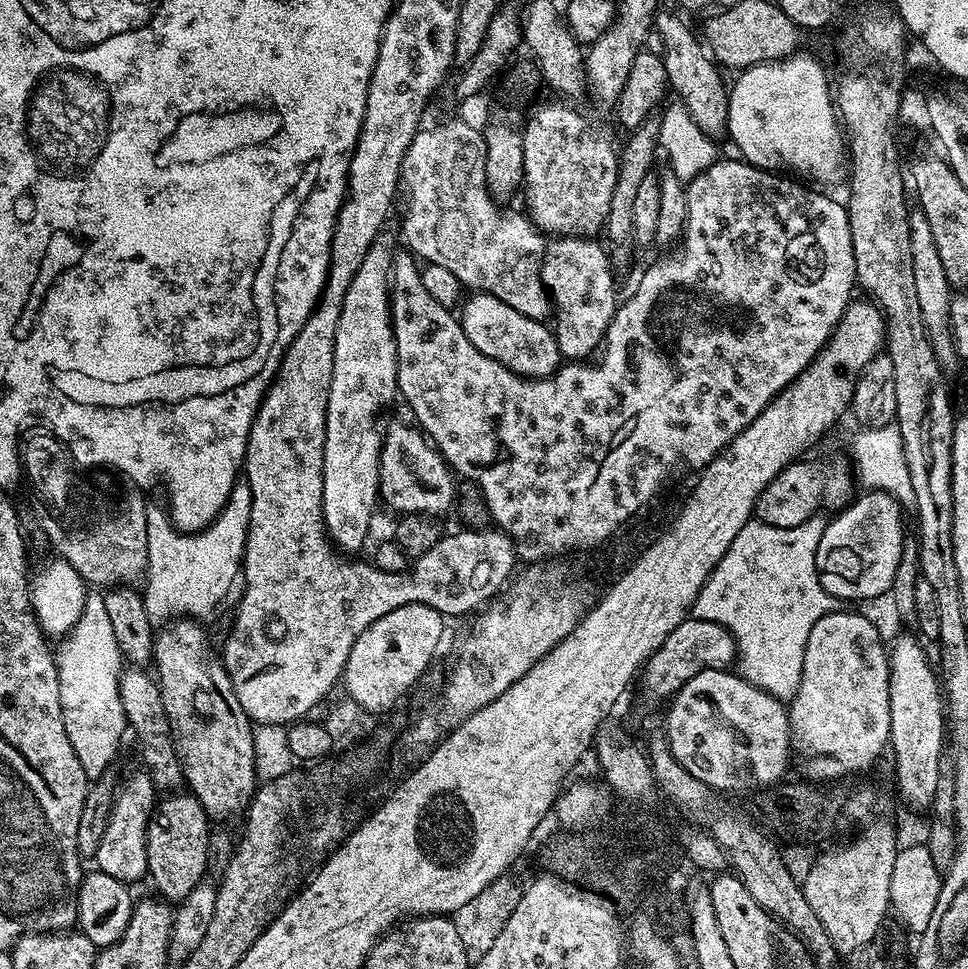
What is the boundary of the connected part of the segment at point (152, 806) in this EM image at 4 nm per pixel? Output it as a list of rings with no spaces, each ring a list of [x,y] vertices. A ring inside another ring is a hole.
[[[139,770],[128,781],[119,785],[112,812],[108,815],[106,830],[102,842],[94,857],[95,867],[111,878],[132,886],[135,880],[148,876],[147,866],[147,828],[158,808],[158,789],[156,783],[148,777],[147,771]]]

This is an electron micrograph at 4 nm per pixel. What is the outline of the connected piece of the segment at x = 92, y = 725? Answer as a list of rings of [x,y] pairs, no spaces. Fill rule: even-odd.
[[[92,590],[85,595],[82,614],[61,644],[64,645],[57,649],[56,657],[62,718],[70,746],[74,746],[74,754],[78,754],[78,762],[82,762],[82,770],[86,770],[89,781],[94,782],[113,767],[112,759],[120,748],[124,732],[126,736],[120,697],[122,655],[114,638],[106,602],[99,591]]]

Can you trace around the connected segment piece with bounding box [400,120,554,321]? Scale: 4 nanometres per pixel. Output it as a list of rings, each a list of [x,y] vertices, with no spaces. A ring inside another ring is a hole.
[[[452,120],[449,124],[438,125],[437,128],[421,127],[414,142],[410,142],[410,150],[406,150],[406,158],[402,162],[402,170],[400,171],[400,183],[402,185],[402,200],[404,196],[404,217],[400,220],[400,232],[404,235],[405,242],[408,243],[406,245],[407,251],[413,257],[419,258],[424,264],[446,266],[446,270],[450,270],[450,274],[454,274],[454,278],[458,278],[465,289],[488,292],[494,298],[506,302],[506,306],[514,306],[514,310],[518,310],[518,314],[526,314],[526,318],[543,321],[549,319],[548,311],[551,313],[554,305],[540,277],[540,264],[543,261],[546,243],[545,237],[537,231],[523,211],[503,212],[500,209],[503,207],[494,199],[486,182],[486,142],[483,131],[479,127],[471,128],[464,120]]]

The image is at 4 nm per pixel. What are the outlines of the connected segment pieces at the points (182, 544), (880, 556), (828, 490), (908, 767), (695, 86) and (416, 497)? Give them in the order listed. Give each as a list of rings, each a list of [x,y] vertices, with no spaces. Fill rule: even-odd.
[[[237,482],[232,487],[226,506],[216,515],[212,523],[198,532],[181,532],[172,522],[172,517],[163,507],[146,507],[146,542],[148,543],[148,571],[142,584],[142,595],[146,612],[153,626],[163,626],[181,618],[208,616],[223,600],[229,599],[229,592],[237,583],[244,562],[244,547],[248,537],[252,491],[247,482]]]
[[[883,490],[864,492],[823,530],[815,555],[816,572],[823,589],[834,600],[870,600],[887,595],[901,561],[906,529],[899,500]]]
[[[836,460],[833,464],[826,465],[824,472],[816,464],[800,463],[793,462],[783,468],[772,479],[770,486],[762,490],[762,494],[756,499],[755,519],[775,528],[793,528],[802,526],[802,522],[817,515],[821,511],[820,504],[825,504],[828,508],[840,508],[851,498],[854,476],[847,463],[844,465],[842,461]]]
[[[902,632],[889,650],[890,716],[889,743],[894,750],[894,772],[898,794],[912,812],[931,809],[938,788],[938,762],[946,748],[946,709],[942,686],[929,664],[923,643],[910,632]]]
[[[657,11],[654,21],[654,31],[662,36],[664,43],[662,57],[668,75],[668,88],[676,88],[677,94],[680,95],[677,96],[679,103],[683,104],[705,134],[713,138],[720,138],[720,135],[723,137],[728,127],[729,89],[726,84],[724,88],[724,80],[720,77],[721,69],[717,61],[706,51],[701,37],[697,33],[696,37],[688,29],[688,24],[682,17],[675,16],[680,14],[672,12]]]
[[[392,420],[382,432],[382,443],[380,446],[380,492],[379,499],[384,500],[393,508],[397,514],[421,513],[429,517],[437,518],[443,512],[451,513],[456,503],[457,481],[454,473],[444,462],[444,457],[436,451],[427,436],[419,427],[411,423],[403,424],[400,420]]]

